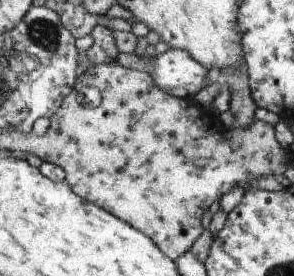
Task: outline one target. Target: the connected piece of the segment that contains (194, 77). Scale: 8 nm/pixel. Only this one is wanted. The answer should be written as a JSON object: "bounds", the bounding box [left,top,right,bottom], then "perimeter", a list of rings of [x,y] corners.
{"bounds":[152,48,208,99],"perimeter":[[[169,48],[155,57],[152,76],[164,92],[186,99],[207,86],[208,68],[198,64],[184,49]]]}

